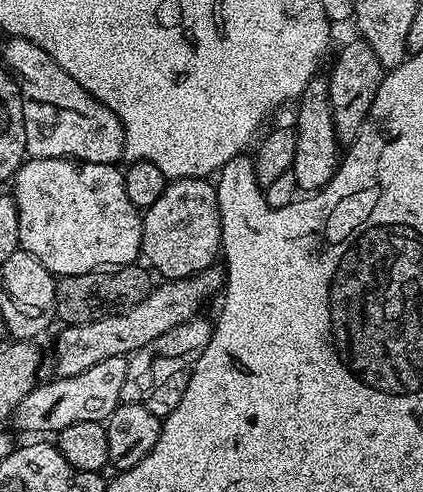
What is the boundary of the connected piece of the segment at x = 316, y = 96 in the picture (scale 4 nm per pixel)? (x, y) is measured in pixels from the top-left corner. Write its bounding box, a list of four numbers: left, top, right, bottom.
[290,77,341,193]

